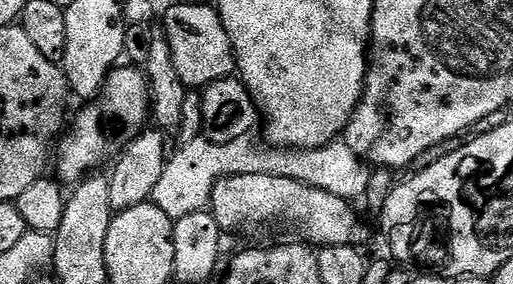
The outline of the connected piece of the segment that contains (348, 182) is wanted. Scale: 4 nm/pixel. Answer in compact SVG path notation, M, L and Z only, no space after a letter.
M254 134L223 144L212 142L205 135L197 135L175 156L173 153L167 159L164 174L160 174L160 182L156 182L152 203L160 206L160 210L164 210L172 221L207 211L216 182L240 174L268 172L280 178L301 180L308 186L328 190L328 194L336 194L336 198L351 202L361 201L368 190L371 165L360 159L341 139L332 141L324 148L275 148L267 146L261 139L258 141Z

